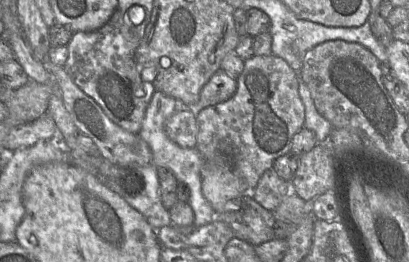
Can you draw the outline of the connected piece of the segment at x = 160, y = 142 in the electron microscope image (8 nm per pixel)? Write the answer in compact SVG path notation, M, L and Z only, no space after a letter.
M155 91L146 109L139 135L149 145L152 151L152 164L156 168L162 167L170 170L175 175L178 182L182 182L188 186L190 191L188 204L191 206L195 215L194 224L191 226L174 227L177 232L189 235L197 228L215 221L216 211L214 211L202 193L201 169L205 163L205 159L201 156L196 147L182 148L174 143L166 134L166 121L180 108L187 107L173 97L167 96L160 91Z

